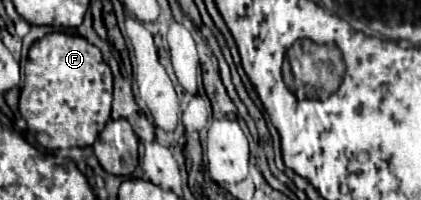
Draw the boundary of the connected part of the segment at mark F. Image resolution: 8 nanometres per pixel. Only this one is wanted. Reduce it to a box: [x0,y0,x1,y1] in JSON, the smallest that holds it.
[19,32,112,150]

